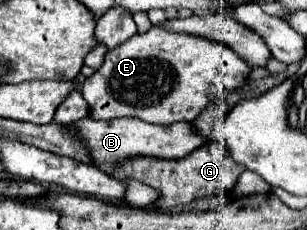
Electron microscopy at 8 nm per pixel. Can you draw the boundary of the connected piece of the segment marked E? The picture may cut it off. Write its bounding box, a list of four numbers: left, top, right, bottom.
[82,26,248,124]

